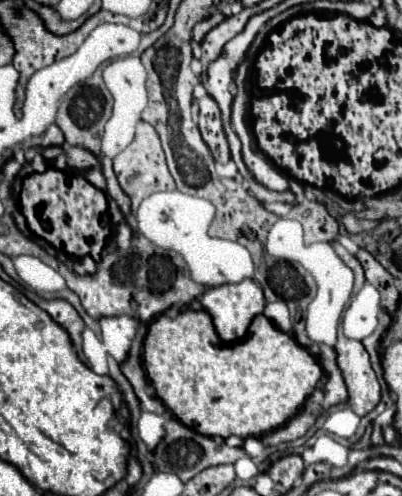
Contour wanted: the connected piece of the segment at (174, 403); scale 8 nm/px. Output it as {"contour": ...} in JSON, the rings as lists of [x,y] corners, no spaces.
{"contour":[[[183,310],[177,318],[169,318],[165,314],[159,316],[149,326],[143,344],[143,364],[157,396],[187,428],[193,428],[205,436],[221,438],[231,434],[241,438],[263,436],[275,428],[285,426],[299,412],[299,406],[303,406],[323,376],[323,368],[317,358],[309,354],[307,348],[297,344],[293,336],[281,332],[273,322],[269,326],[269,320],[263,314],[251,322],[249,334],[243,342],[225,344],[217,336],[213,320],[205,310]]]}

